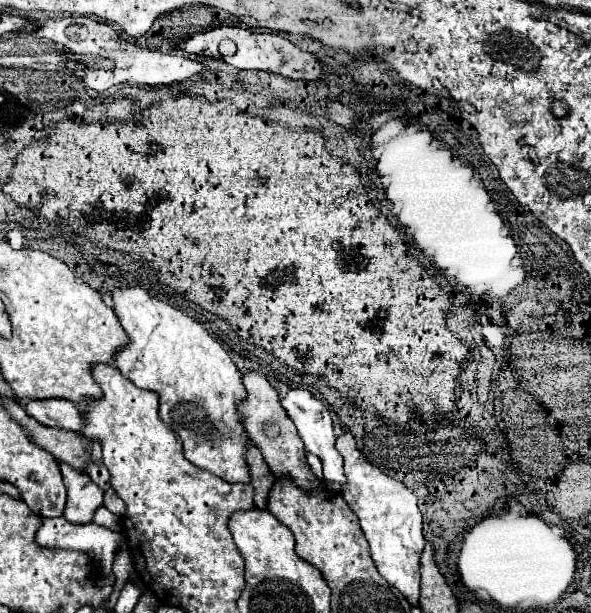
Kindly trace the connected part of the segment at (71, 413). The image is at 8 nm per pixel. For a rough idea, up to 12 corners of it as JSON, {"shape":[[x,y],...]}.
{"shape":[[28,401],[26,413],[46,427],[80,433],[74,403]]}

